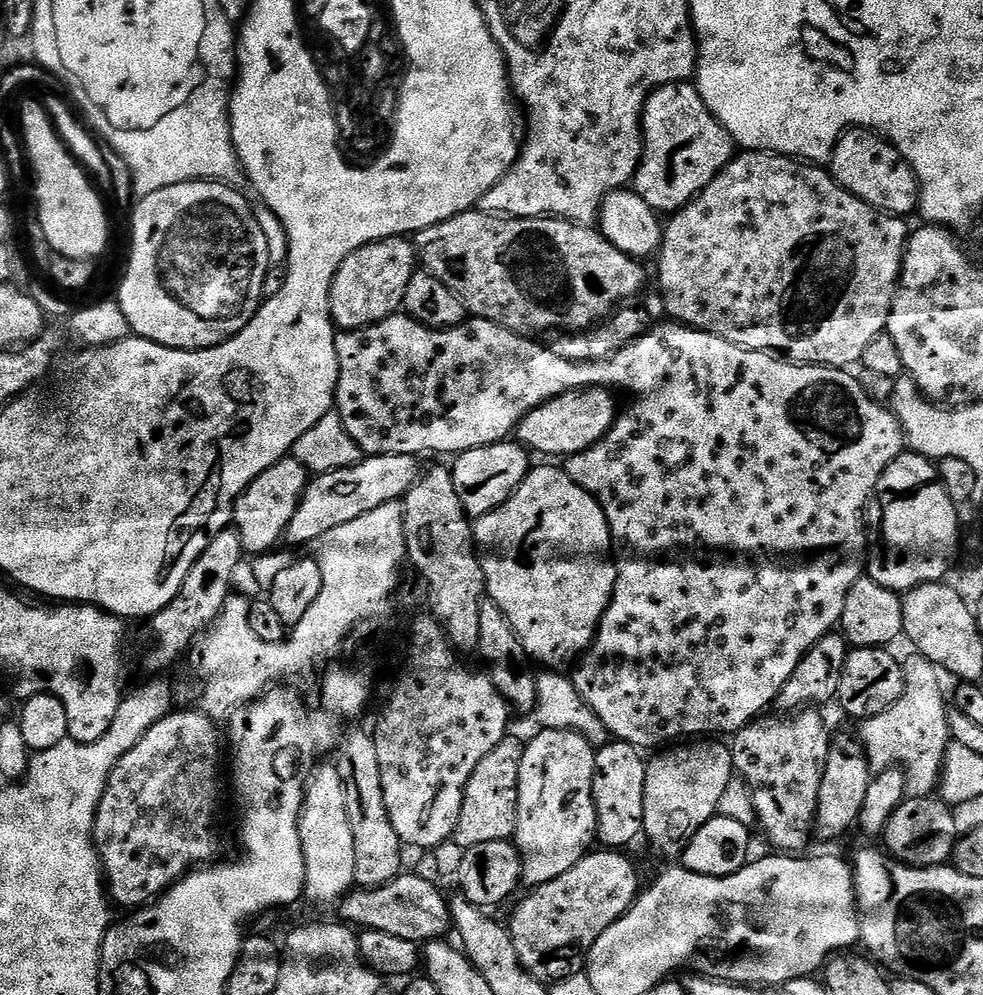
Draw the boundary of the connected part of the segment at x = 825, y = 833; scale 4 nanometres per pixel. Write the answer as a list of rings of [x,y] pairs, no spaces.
[[[855,735],[836,736],[828,751],[826,770],[822,774],[822,786],[818,794],[818,810],[814,832],[824,840],[840,840],[851,828],[860,823],[862,802],[866,802],[866,790],[870,790],[870,782],[874,769],[868,763],[868,755],[864,746]]]

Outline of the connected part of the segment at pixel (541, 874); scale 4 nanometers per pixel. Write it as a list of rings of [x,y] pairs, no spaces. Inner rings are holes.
[[[545,728],[537,733],[525,743],[522,770],[518,770],[518,822],[514,837],[524,863],[523,883],[528,886],[539,886],[566,874],[596,840],[592,783],[597,749],[586,738],[566,730]]]

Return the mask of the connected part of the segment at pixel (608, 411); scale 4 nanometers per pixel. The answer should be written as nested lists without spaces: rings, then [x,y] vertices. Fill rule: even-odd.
[[[599,386],[590,388],[575,388],[573,392],[564,392],[555,396],[542,406],[530,410],[520,420],[518,429],[519,443],[528,449],[529,453],[541,452],[544,456],[560,456],[567,458],[593,448],[616,422],[618,407],[611,391]]]

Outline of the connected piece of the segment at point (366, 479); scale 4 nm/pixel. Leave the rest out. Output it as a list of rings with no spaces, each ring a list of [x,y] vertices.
[[[364,456],[349,468],[313,475],[294,518],[290,518],[287,543],[315,545],[316,540],[334,530],[334,526],[354,522],[354,518],[362,518],[362,514],[370,514],[370,510],[386,506],[386,502],[403,501],[405,494],[420,481],[420,463],[414,456]]]

